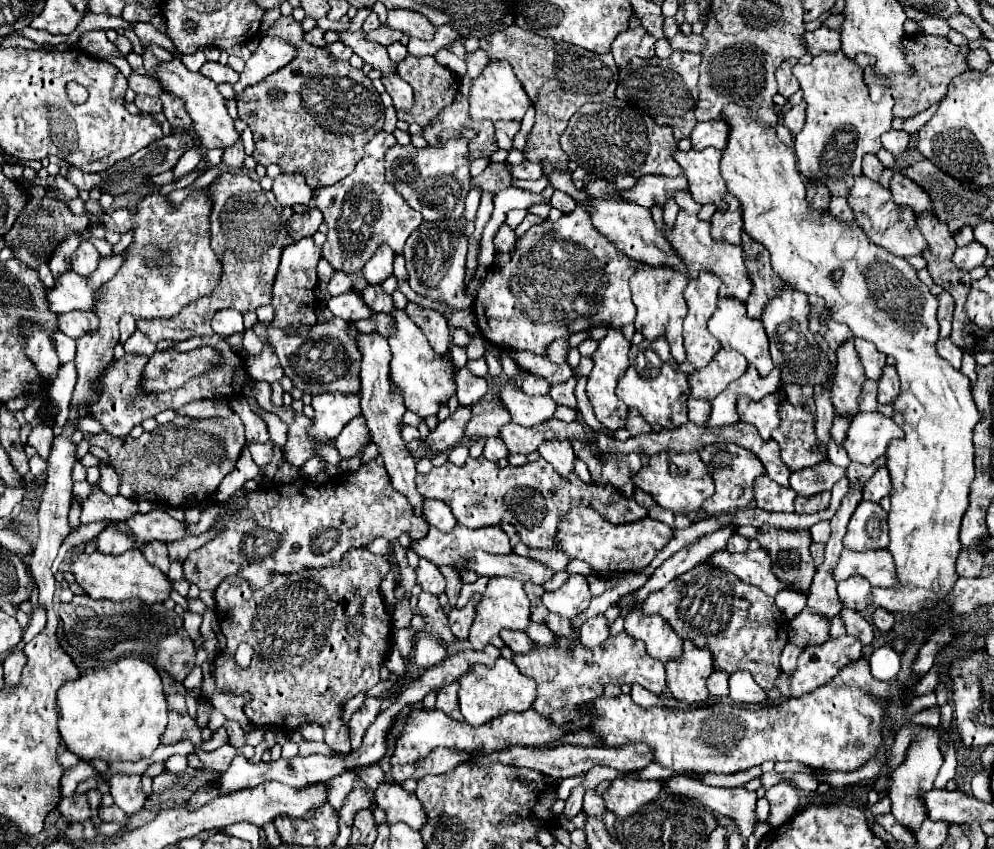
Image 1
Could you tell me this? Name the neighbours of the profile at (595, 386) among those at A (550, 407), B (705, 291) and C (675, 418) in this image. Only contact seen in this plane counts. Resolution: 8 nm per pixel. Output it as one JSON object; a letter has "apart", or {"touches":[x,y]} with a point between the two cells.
{"A":"apart","B":"apart","C":{"touches":[620,379]}}

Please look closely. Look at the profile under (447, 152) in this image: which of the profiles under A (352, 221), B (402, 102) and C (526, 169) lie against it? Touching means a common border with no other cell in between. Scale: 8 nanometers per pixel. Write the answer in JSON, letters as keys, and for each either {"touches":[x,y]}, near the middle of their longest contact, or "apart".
{"A":{"touches":[396,189]},"B":"apart","C":"apart"}

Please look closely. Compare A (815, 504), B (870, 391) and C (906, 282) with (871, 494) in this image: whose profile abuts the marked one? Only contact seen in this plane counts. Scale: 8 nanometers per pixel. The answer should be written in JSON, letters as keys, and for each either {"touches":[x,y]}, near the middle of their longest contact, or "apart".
{"A":"apart","B":"apart","C":{"touches":[890,479]}}

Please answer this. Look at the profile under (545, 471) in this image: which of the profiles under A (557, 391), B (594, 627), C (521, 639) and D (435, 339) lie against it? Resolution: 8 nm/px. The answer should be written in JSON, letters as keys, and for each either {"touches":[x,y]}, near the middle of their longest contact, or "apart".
{"A":"apart","B":"apart","C":"apart","D":"apart"}

